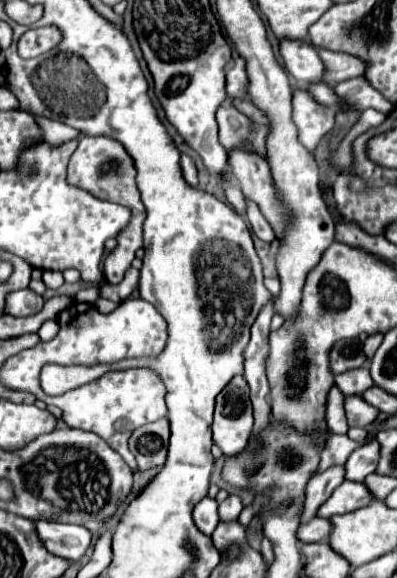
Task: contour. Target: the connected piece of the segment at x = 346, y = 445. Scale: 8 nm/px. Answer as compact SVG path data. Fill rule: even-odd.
M330 435L328 447L324 449L324 453L320 453L320 467L318 467L318 473L326 471L328 467L334 467L334 465L344 465L348 453L354 451L358 445L362 445L362 443L350 441L348 435Z

